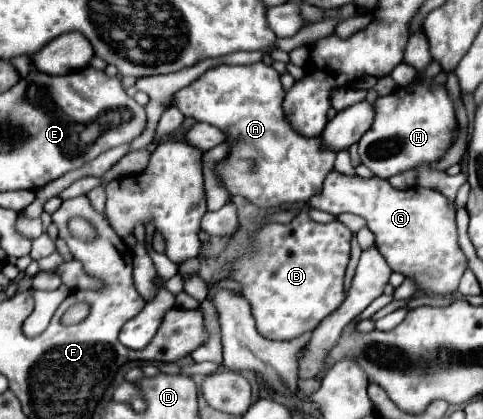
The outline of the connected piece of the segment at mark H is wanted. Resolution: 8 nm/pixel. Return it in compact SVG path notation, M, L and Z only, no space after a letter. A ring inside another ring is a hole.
M422 74L416 82L374 102L374 122L358 142L362 164L368 166L378 178L390 178L404 170L412 170L420 162L436 162L450 148L456 114L446 88L432 86L428 78L422 78Z

